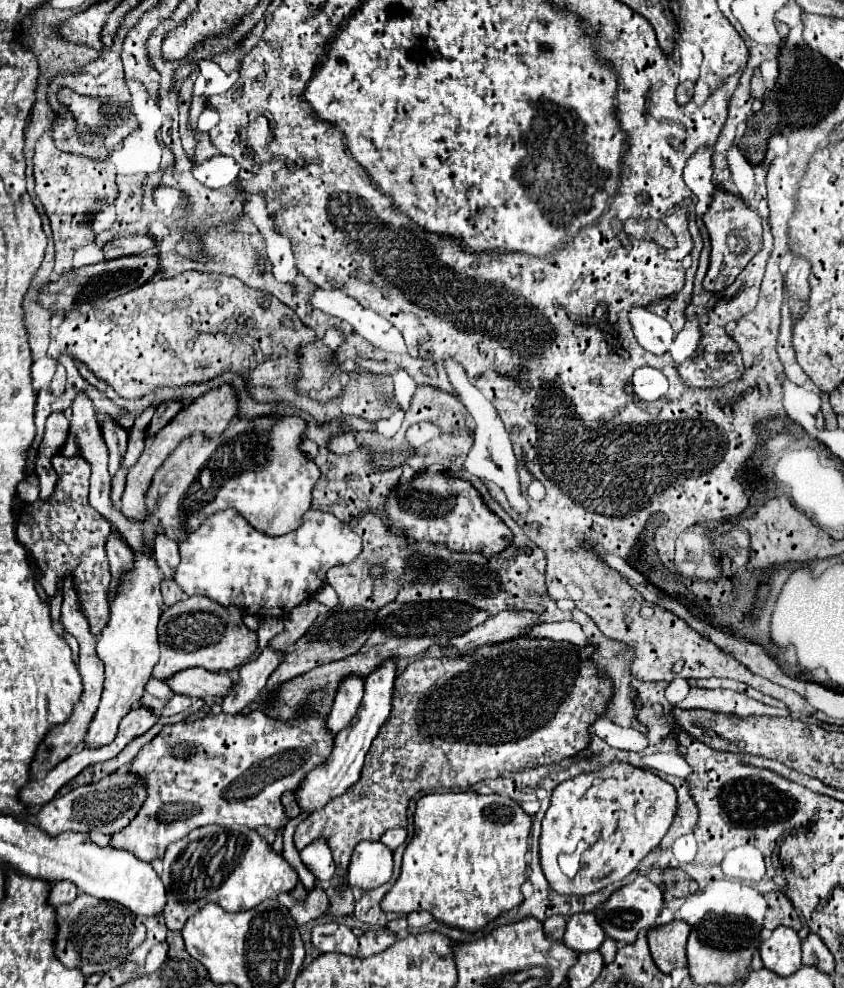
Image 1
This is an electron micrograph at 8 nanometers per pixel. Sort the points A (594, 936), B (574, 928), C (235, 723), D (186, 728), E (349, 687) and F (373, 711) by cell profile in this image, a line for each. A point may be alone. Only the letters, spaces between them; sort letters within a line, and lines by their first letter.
A B
C D
E
F

